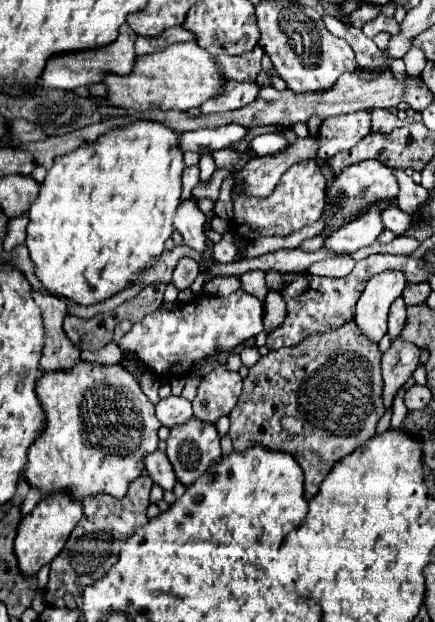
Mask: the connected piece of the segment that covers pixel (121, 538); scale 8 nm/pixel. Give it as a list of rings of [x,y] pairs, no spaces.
[[[140,476],[130,484],[130,490],[122,500],[102,494],[82,502],[82,520],[72,530],[64,550],[50,564],[50,582],[44,590],[48,604],[54,604],[54,600],[62,598],[64,594],[82,594],[88,584],[94,584],[104,574],[108,574],[108,570],[118,562],[118,552],[122,544],[148,522],[146,510],[150,504],[150,488],[152,480],[148,476]]]

